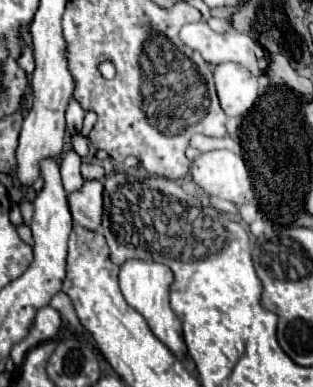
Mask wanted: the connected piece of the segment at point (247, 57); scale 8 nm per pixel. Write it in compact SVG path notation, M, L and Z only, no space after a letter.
M205 21L185 25L181 29L181 41L199 51L211 65L235 61L261 77L269 67L265 49L243 33L215 33Z

